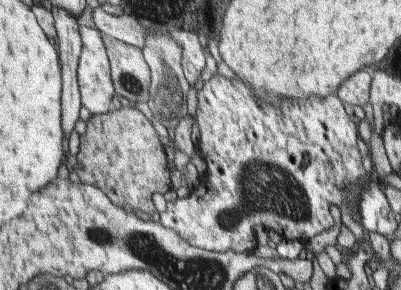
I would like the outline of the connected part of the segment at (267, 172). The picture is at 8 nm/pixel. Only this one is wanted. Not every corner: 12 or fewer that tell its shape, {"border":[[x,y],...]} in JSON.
{"border":[[217,73],[197,90],[208,168],[160,222],[251,253],[259,224],[365,240],[370,174],[336,94],[272,105]]}

